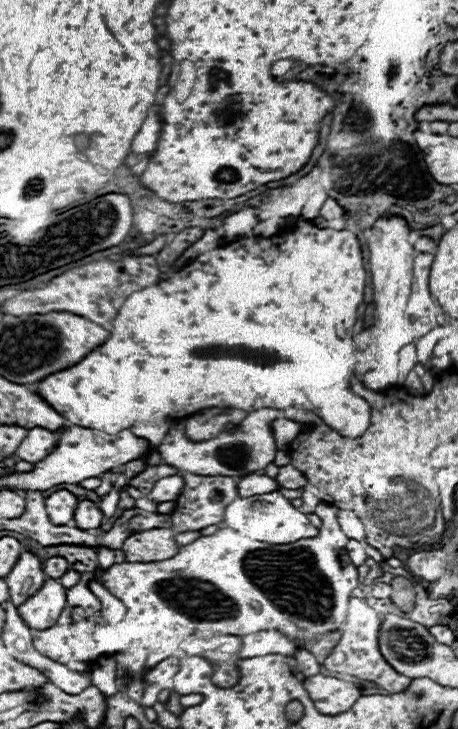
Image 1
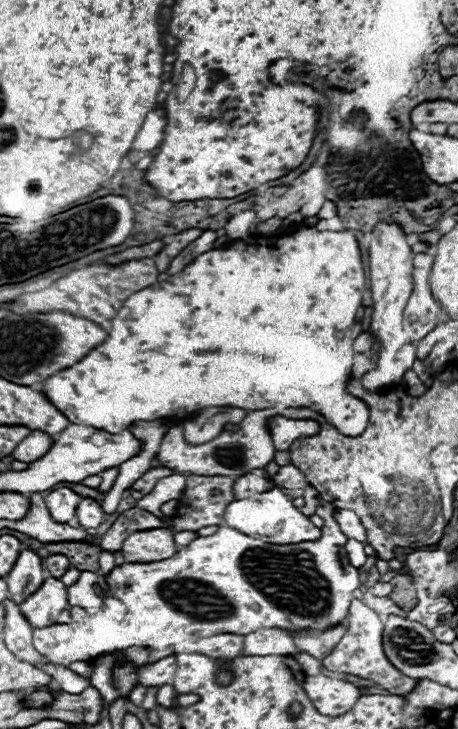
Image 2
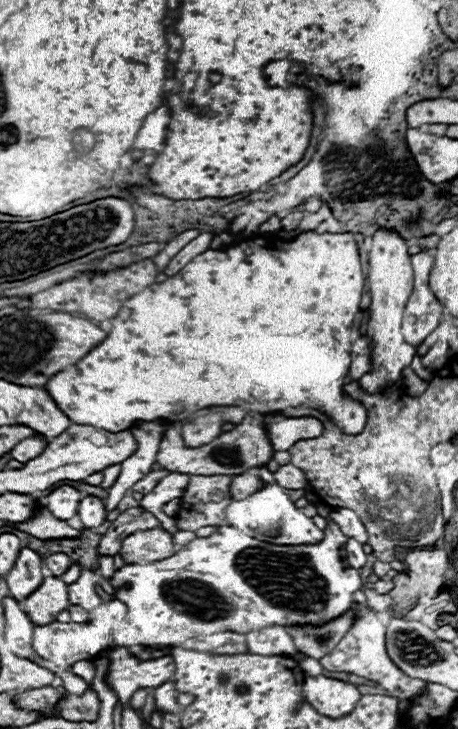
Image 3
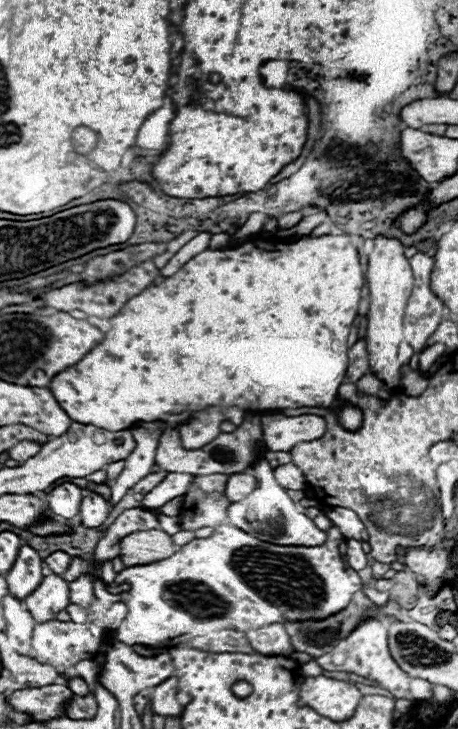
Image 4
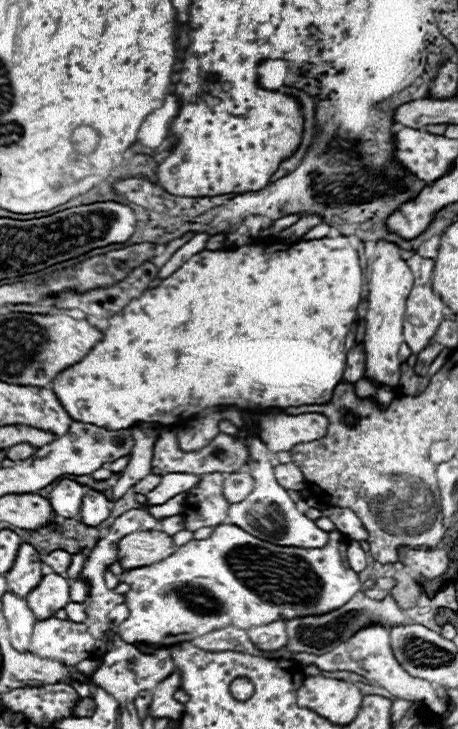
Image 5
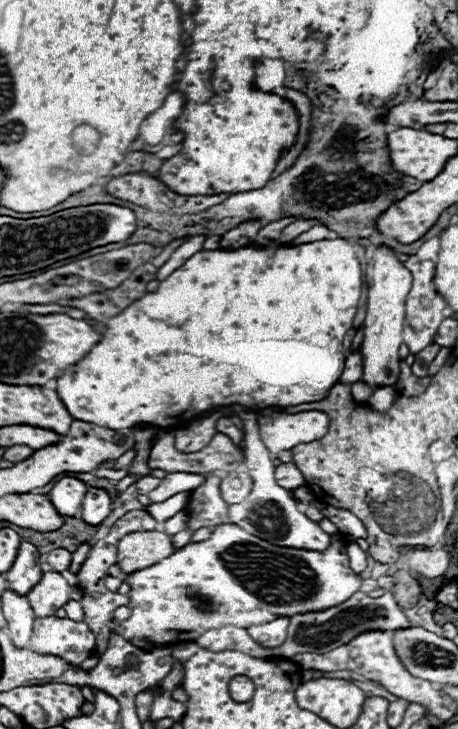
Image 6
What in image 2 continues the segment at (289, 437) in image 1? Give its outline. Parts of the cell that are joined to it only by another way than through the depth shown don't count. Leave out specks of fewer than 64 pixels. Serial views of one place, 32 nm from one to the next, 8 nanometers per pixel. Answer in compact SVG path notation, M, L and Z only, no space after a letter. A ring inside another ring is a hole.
M274 416L268 420L268 430L276 450L288 450L294 440L304 436L316 436L320 424L316 420L292 420L284 416Z

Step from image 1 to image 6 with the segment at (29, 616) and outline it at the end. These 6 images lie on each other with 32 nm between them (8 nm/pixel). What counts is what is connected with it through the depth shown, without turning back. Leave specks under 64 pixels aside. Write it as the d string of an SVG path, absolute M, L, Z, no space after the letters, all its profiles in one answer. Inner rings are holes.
M44 572L40 582L26 594L30 598L30 606L38 618L52 616L58 608L62 608L70 600L72 586L60 572Z

